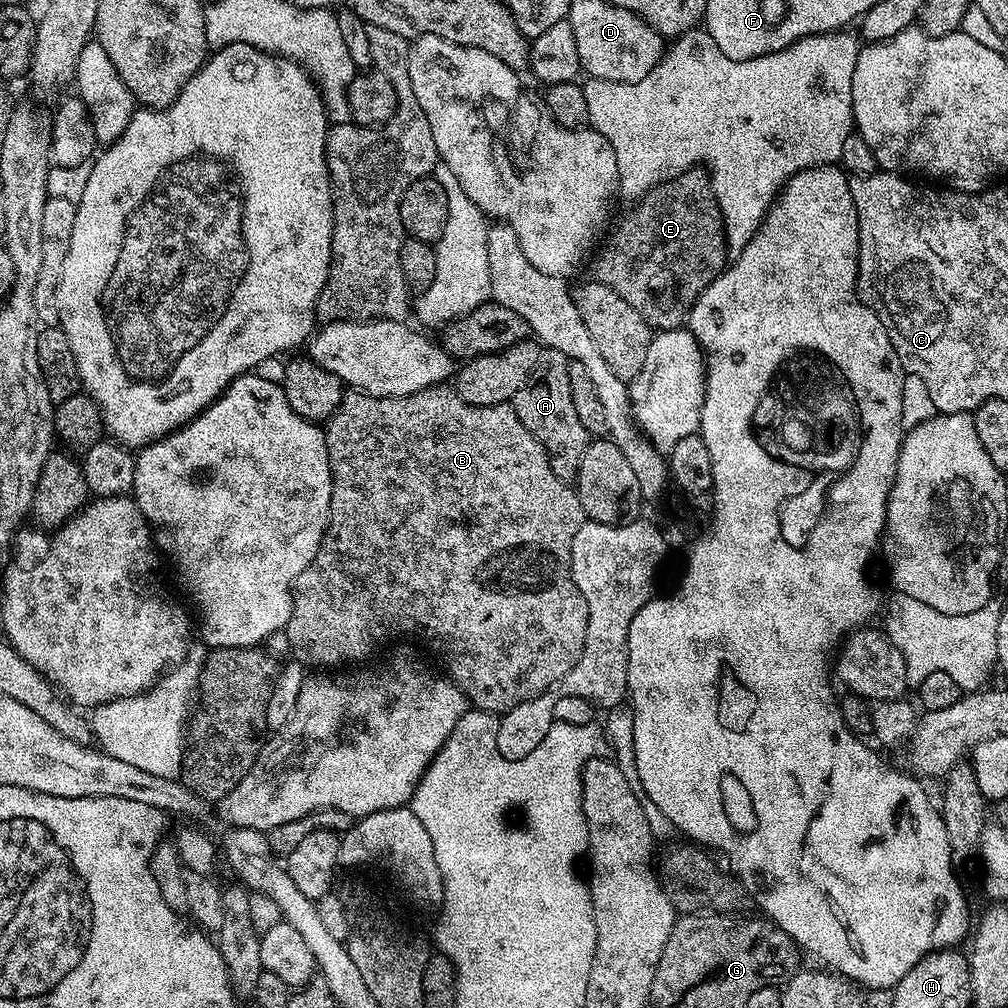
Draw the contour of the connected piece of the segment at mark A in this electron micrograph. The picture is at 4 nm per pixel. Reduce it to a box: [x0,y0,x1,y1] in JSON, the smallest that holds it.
[510,348,590,482]

